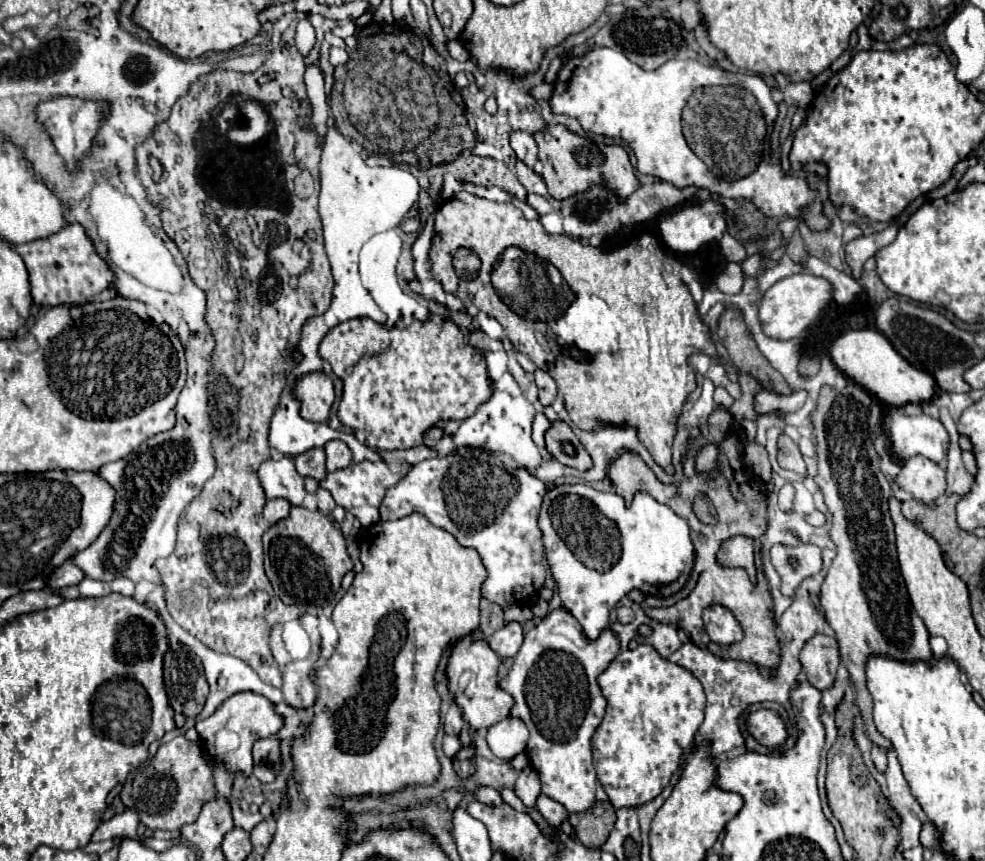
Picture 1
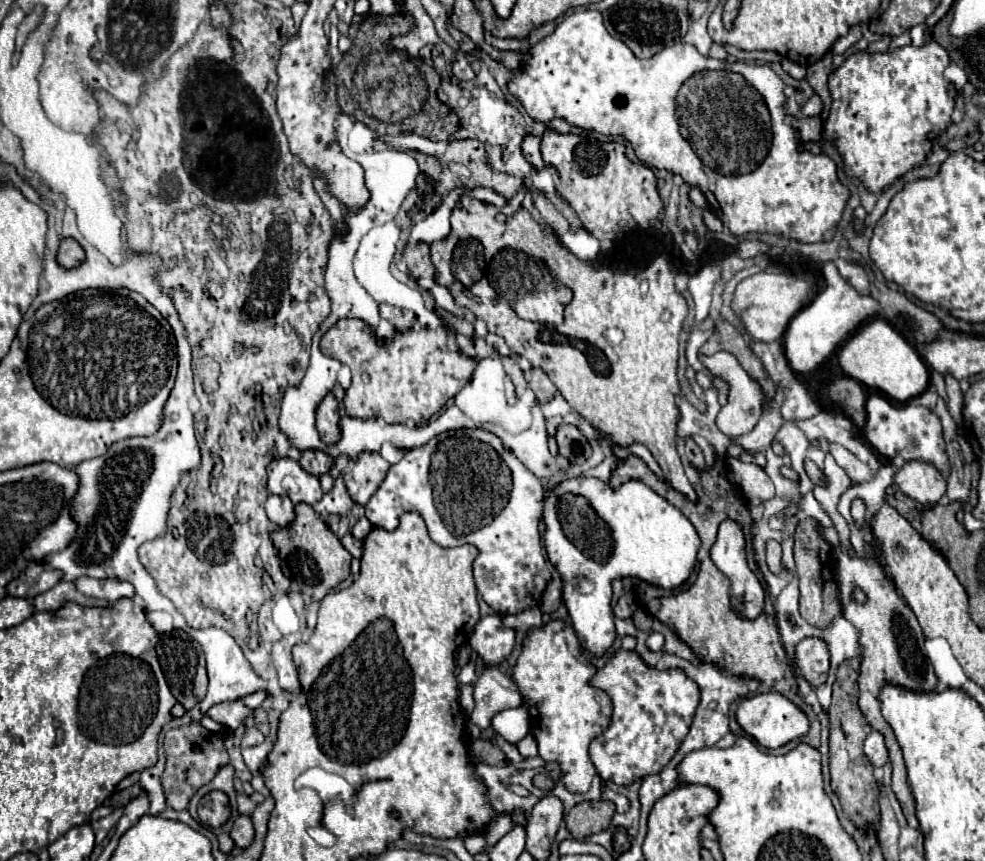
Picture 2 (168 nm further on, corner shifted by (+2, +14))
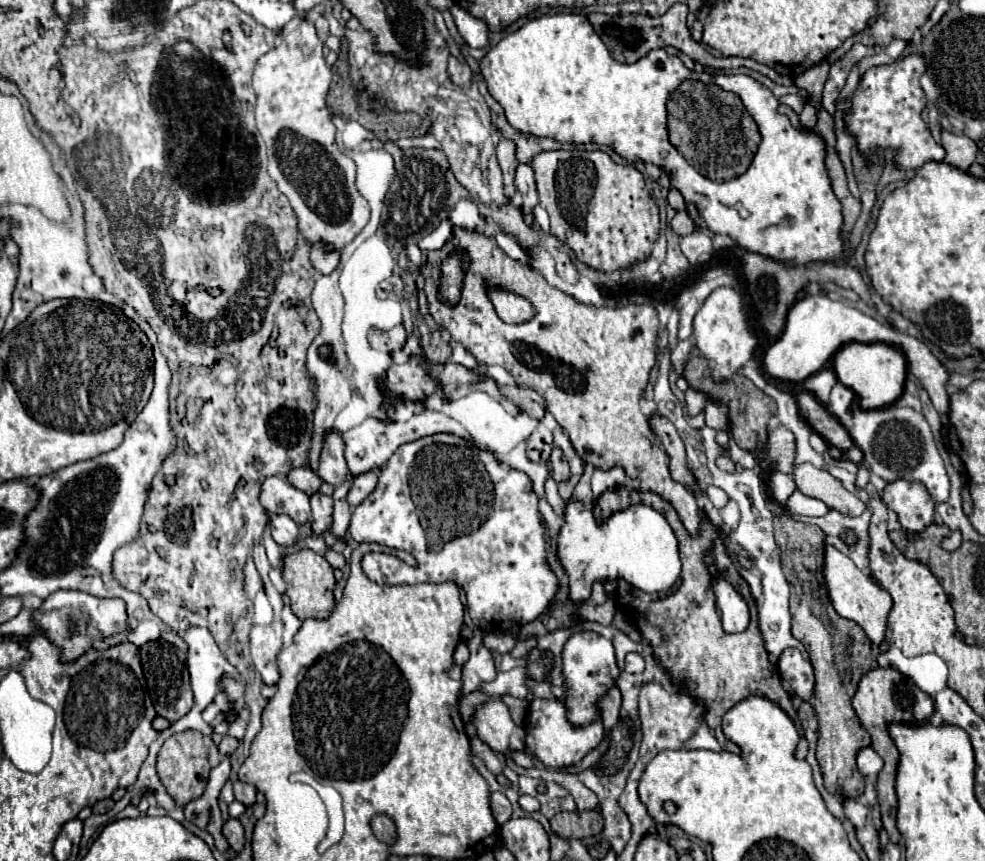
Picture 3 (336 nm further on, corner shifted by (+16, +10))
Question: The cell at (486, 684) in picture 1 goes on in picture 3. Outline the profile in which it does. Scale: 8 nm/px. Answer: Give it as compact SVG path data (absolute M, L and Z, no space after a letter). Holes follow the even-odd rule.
M490 699L486 705L478 707L472 723L478 729L480 741L492 751L506 755L524 749L524 729L512 721L508 707L498 699Z

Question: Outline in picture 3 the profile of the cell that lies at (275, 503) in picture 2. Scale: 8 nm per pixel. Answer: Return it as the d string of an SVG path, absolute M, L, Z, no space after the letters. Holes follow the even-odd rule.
M270 515L272 523L272 539L280 547L292 547L298 543L298 525L286 515Z

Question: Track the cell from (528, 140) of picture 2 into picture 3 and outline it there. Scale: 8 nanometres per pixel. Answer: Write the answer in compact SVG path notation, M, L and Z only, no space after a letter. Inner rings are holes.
M520 163L516 169L516 189L522 193L522 213L528 219L534 219L534 207L538 205L538 193L536 193L536 181L534 171L530 165Z

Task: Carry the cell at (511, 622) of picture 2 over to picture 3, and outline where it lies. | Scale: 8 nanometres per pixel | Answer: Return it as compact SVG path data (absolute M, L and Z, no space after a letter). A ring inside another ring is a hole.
M530 637L530 639L526 639L526 641L518 641L516 643L516 647L512 649L512 657L516 657L516 659L520 659L520 657L526 657L534 647L538 645L538 641L534 639L534 637Z

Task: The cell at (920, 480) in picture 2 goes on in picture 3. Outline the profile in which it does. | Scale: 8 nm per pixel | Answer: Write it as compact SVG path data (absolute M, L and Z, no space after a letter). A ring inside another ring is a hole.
M898 479L888 483L882 501L898 515L898 521L908 533L922 533L934 523L934 501L922 483Z

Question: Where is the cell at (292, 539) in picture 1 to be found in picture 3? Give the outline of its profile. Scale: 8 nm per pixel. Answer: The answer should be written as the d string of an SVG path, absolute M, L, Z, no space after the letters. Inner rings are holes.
M314 551L292 553L284 559L282 575L288 585L286 595L290 599L290 607L300 621L310 619L310 617L312 619L326 619L332 613L332 609L336 605L336 601L334 601L336 581L334 581L334 573L332 573L330 563L322 555L316 555Z

